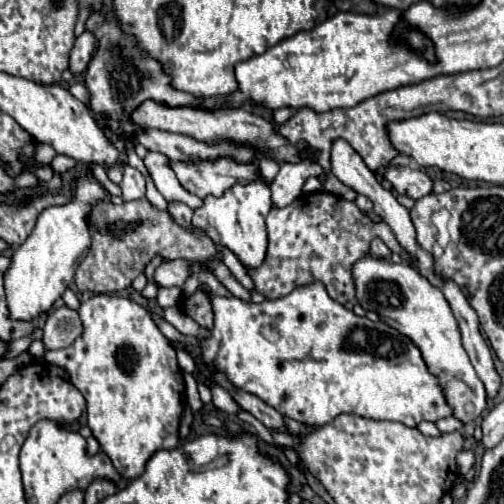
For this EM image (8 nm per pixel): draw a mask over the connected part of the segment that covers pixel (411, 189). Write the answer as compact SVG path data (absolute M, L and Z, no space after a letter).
M385 166L377 170L383 178L387 178L397 194L405 194L413 200L419 200L433 192L433 180L415 166L391 166L385 172Z

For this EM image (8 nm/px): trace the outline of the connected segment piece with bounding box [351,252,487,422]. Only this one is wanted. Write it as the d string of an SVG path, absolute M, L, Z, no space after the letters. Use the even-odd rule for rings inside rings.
M369 252L353 264L351 272L355 278L359 304L365 310L377 312L383 322L419 346L429 370L439 376L439 382L443 382L443 392L447 404L453 408L453 416L463 422L481 418L481 414L487 410L487 392L461 346L459 326L443 292L433 286L417 268L407 266L405 262L395 264L387 258L375 258Z

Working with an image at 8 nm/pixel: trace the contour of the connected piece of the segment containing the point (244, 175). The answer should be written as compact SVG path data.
M219 158L219 162L199 162L199 164L171 162L169 166L175 170L181 186L197 194L199 198L205 198L209 194L219 196L235 182L245 184L253 178L261 178L257 166L239 166L229 158Z

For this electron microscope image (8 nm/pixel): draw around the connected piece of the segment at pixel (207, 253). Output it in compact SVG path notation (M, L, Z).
M145 198L135 202L125 202L121 206L115 206L109 200L99 202L99 206L95 206L93 212L89 214L89 230L93 236L93 244L75 274L75 284L81 292L87 290L100 295L125 290L139 276L145 264L155 254L161 254L167 260L185 258L191 262L205 264L205 268L231 292L231 296L243 302L251 302L251 294L235 280L231 270L221 260L217 260L215 244L207 234L203 234L197 228L189 232L177 226L169 216L169 212L159 212Z

